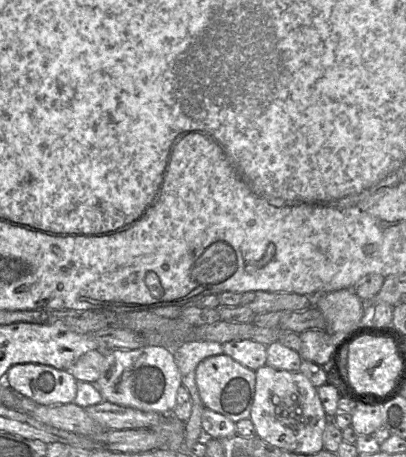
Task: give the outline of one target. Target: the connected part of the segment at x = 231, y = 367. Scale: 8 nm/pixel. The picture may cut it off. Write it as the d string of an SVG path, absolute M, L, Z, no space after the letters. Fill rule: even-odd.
M224 353L200 361L195 370L199 396L206 408L234 423L250 417L255 393L255 372Z

